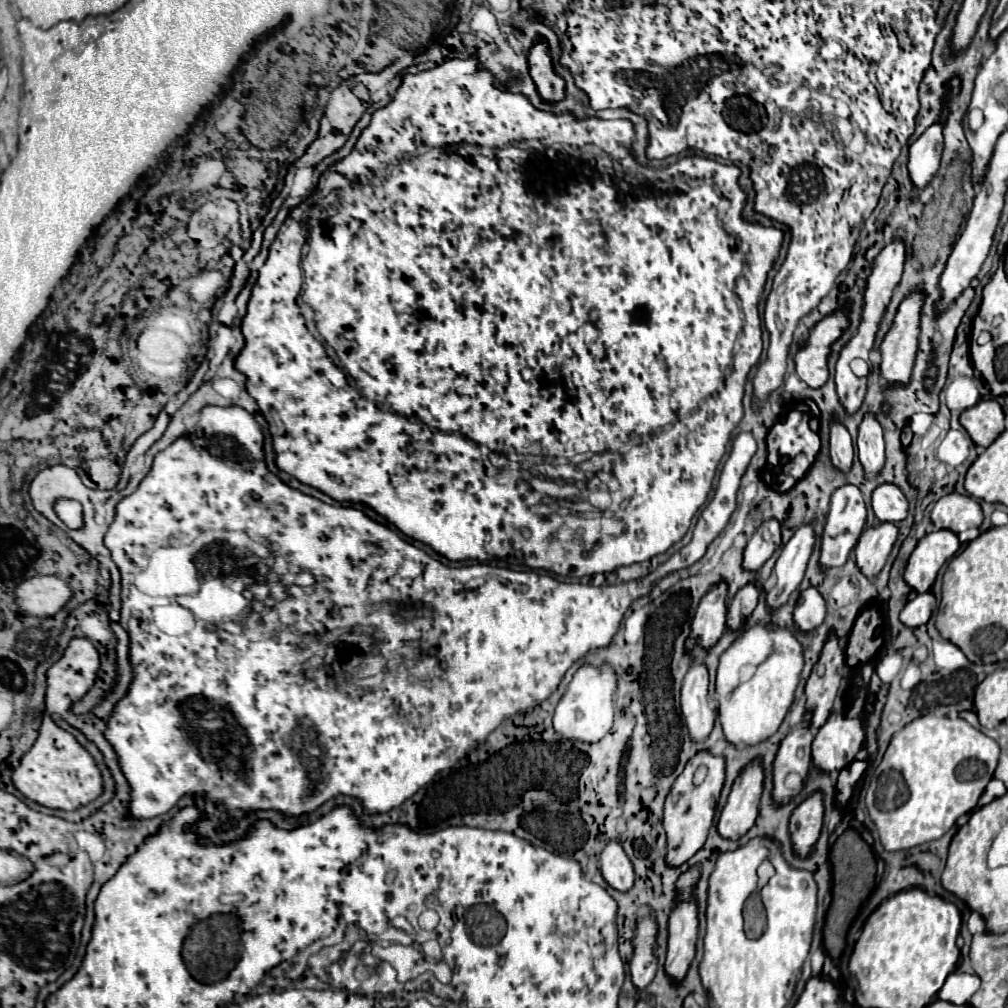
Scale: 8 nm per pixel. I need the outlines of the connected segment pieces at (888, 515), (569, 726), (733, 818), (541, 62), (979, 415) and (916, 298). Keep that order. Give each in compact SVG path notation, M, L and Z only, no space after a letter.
M882 483L872 493L872 507L874 507L878 521L898 523L898 521L906 519L908 499L904 497L904 493L898 485Z
M584 663L574 673L568 683L566 693L554 711L554 729L568 741L600 741L612 727L614 717L614 693L616 693L616 673L608 663L592 665Z
M752 759L738 775L720 815L718 831L726 839L740 839L758 815L760 795L764 789L764 769L760 759Z
M538 37L538 41L530 47L528 63L540 97L544 101L560 101L564 97L564 79L554 73L548 41L544 37Z
M994 399L978 401L960 415L960 423L976 445L988 447L1004 431L1004 411Z
M916 289L912 293L908 293L908 297L898 305L894 323L890 327L890 331L886 333L882 345L880 345L880 353L882 353L882 363L880 363L880 375L886 381L886 387L894 387L894 385L906 385L910 381L910 373L912 373L912 365L916 359L916 351L918 351L918 335L920 335L920 311L924 307L924 291Z

